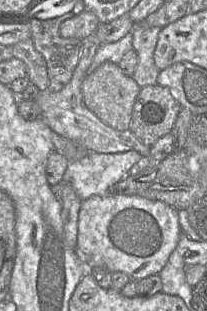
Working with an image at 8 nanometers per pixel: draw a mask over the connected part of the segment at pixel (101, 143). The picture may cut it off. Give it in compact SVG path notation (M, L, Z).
M95 31L83 40L80 59L69 83L60 91L43 91L35 99L40 109L40 117L56 134L77 142L89 151L119 153L134 150L140 153L141 156L148 157L150 146L143 144L130 129L120 131L103 122L88 109L83 101L81 86L100 45L100 40Z

